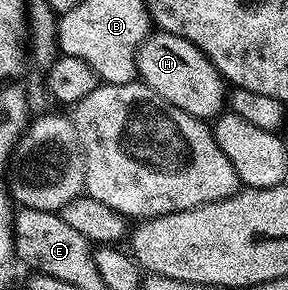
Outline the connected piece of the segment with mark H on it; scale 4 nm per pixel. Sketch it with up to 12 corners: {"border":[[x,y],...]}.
{"border":[[154,31],[137,47],[140,83],[212,121],[227,84],[195,45]]}

